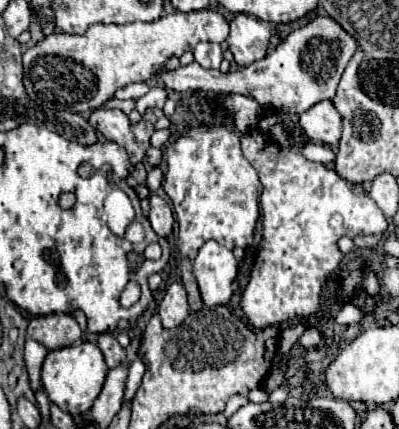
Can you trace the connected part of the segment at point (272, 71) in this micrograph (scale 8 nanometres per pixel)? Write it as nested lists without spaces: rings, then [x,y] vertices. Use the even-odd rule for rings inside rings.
[[[314,17],[304,27],[298,27],[280,45],[268,53],[264,59],[242,67],[238,71],[220,73],[214,69],[202,69],[198,63],[190,63],[176,71],[162,71],[160,77],[168,89],[174,91],[220,91],[220,93],[238,93],[254,99],[260,107],[276,107],[288,113],[304,113],[312,105],[334,99],[342,73],[348,61],[358,51],[356,39],[340,27],[332,17]]]

